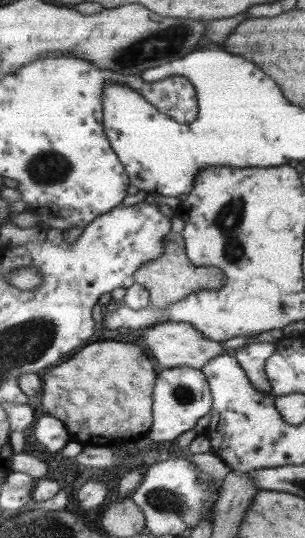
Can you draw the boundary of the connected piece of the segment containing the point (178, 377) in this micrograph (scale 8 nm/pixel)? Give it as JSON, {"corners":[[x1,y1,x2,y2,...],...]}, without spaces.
{"corners":[[173,367,164,368,156,376,153,390,153,407,152,407,152,427,146,433,152,441,173,441,185,431,190,431,198,424,204,415,207,415,212,410,212,395,209,389,208,380,202,373,202,370,194,369,193,367]]}

